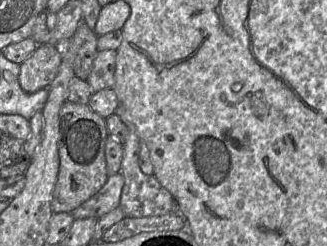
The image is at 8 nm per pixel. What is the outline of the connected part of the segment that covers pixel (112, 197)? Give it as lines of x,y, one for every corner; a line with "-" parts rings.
120,173
109,175
104,186
71,212
74,219
96,218
119,207
124,178

